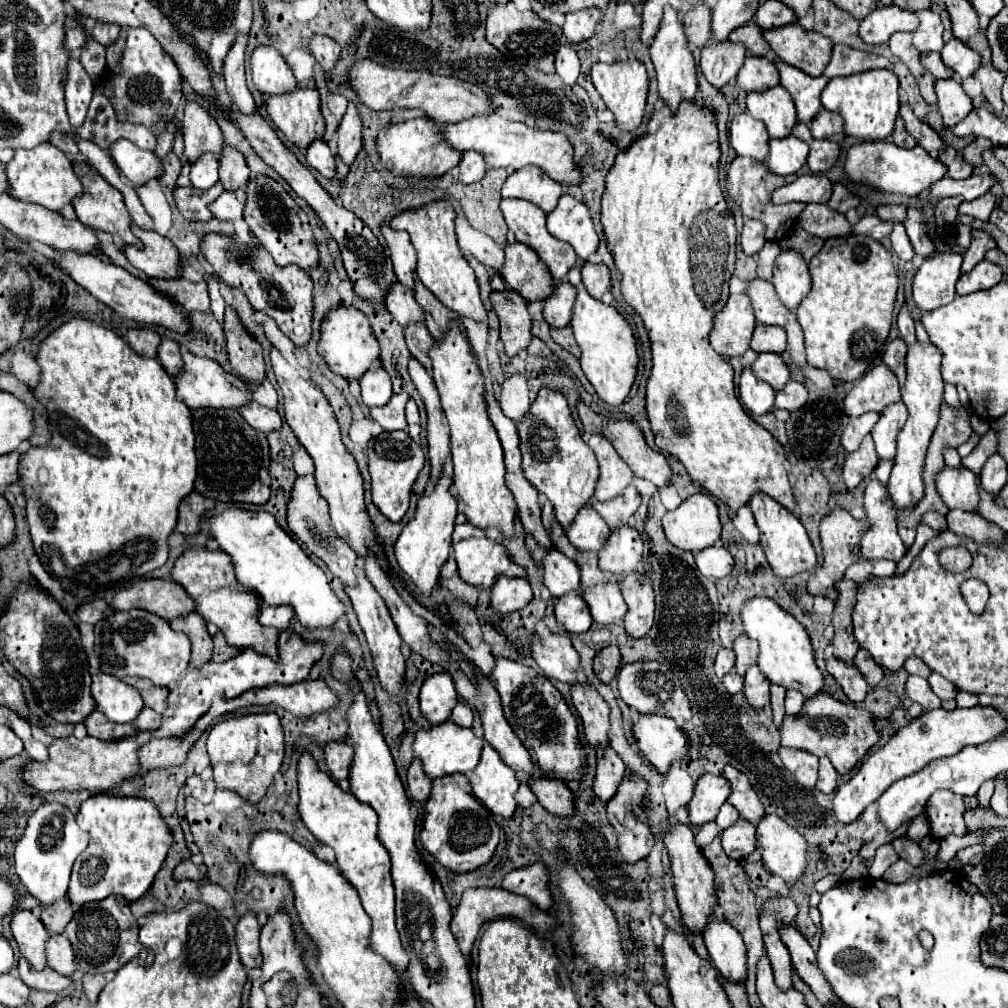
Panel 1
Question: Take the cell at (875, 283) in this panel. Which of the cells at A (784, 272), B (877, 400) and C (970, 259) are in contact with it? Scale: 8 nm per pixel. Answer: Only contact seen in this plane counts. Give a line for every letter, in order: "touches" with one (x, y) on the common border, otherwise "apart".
A: touches (811, 287)
B: touches (865, 373)
C: apart

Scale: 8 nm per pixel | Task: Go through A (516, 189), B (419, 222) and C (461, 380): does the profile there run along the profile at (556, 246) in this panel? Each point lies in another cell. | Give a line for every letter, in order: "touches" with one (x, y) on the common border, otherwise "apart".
A: touches (526, 200)
B: apart
C: apart

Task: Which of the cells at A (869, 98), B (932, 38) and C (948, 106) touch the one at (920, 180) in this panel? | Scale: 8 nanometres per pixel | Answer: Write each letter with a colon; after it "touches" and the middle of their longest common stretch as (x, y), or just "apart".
A: touches (873, 141)
B: apart
C: apart

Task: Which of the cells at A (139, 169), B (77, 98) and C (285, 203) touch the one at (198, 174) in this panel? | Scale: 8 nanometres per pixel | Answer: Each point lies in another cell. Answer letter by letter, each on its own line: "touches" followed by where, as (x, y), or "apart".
A: apart
B: apart
C: apart

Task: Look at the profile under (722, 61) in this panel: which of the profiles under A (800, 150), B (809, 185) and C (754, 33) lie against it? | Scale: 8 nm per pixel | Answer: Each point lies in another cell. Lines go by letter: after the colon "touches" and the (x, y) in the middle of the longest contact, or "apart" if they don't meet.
A: apart
B: apart
C: touches (741, 44)

